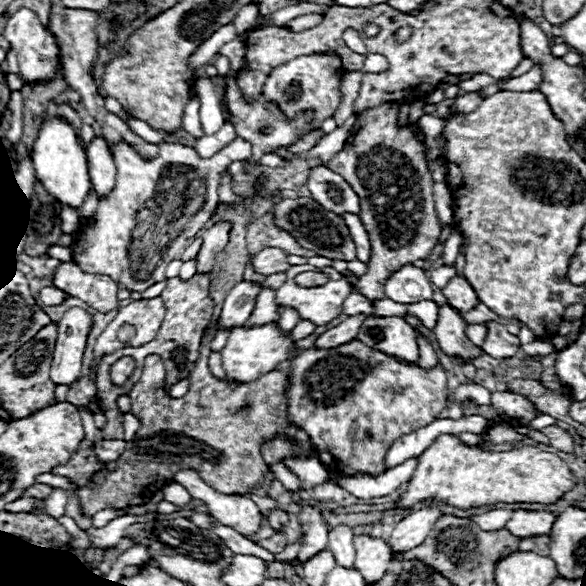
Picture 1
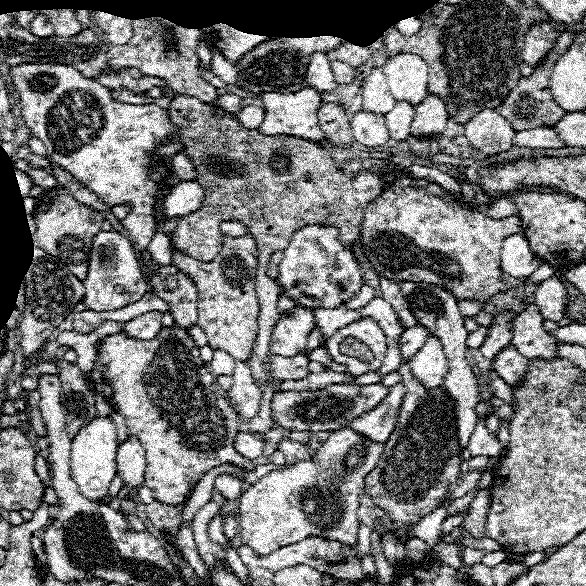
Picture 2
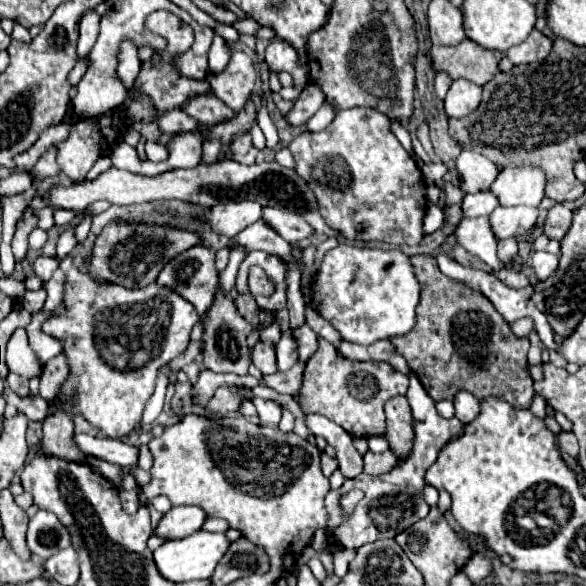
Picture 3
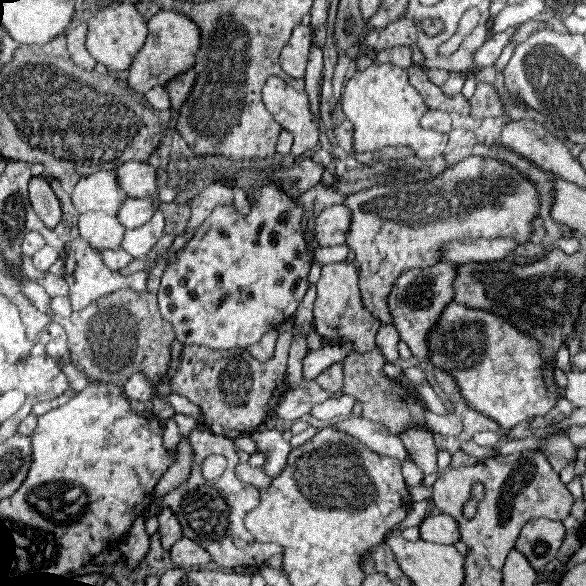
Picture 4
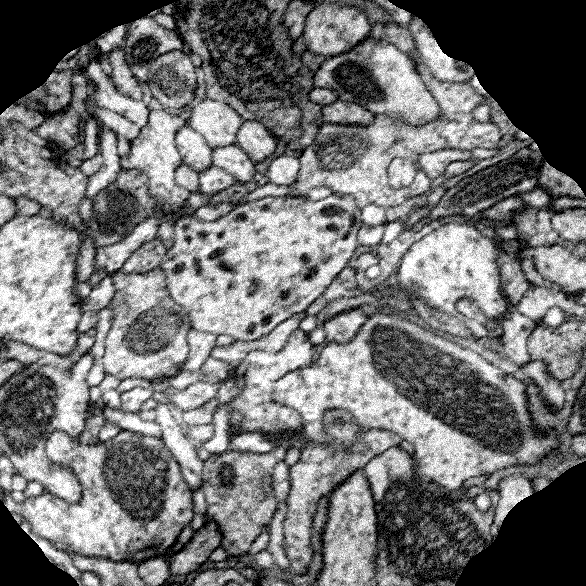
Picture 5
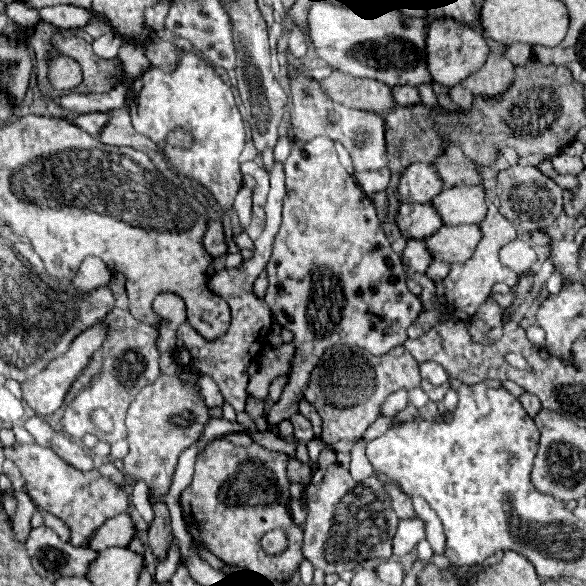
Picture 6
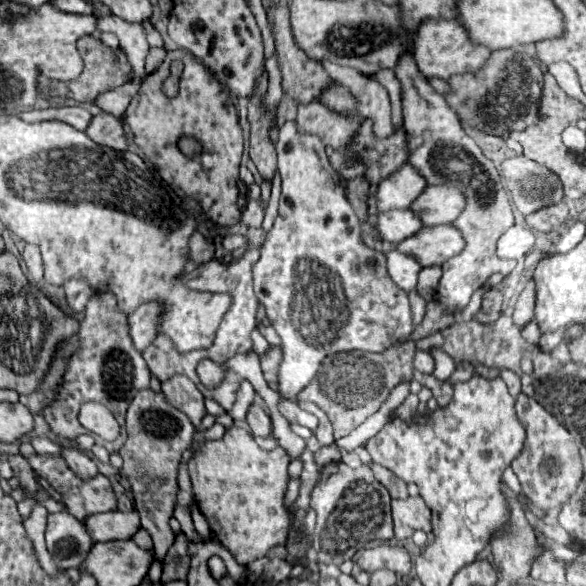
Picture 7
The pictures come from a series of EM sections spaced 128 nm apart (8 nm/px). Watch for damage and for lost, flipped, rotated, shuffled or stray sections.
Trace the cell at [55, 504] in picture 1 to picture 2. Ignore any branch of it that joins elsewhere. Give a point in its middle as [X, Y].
[140, 86]

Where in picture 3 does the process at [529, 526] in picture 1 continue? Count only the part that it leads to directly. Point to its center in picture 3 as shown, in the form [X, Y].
[445, 26]

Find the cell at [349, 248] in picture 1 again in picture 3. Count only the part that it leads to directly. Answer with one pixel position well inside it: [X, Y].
[224, 333]

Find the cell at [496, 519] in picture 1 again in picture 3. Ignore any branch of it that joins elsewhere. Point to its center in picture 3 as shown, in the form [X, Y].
[442, 82]

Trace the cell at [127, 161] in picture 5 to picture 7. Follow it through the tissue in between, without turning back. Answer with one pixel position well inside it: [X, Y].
[440, 151]

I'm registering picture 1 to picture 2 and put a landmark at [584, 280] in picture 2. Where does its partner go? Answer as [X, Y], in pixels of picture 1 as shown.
[535, 386]

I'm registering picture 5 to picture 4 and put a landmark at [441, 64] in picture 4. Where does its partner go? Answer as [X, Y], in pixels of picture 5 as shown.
[525, 285]

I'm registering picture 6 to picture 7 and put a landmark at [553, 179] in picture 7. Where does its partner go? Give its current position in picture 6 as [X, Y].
[545, 191]

